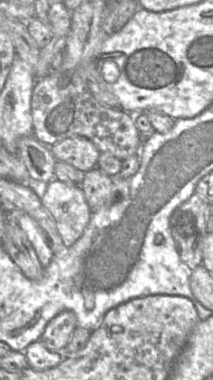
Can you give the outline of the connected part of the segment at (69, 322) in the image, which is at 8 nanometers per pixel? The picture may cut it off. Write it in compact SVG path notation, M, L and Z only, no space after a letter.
M64 310L47 323L40 340L48 350L62 352L76 327L75 313L71 310Z

